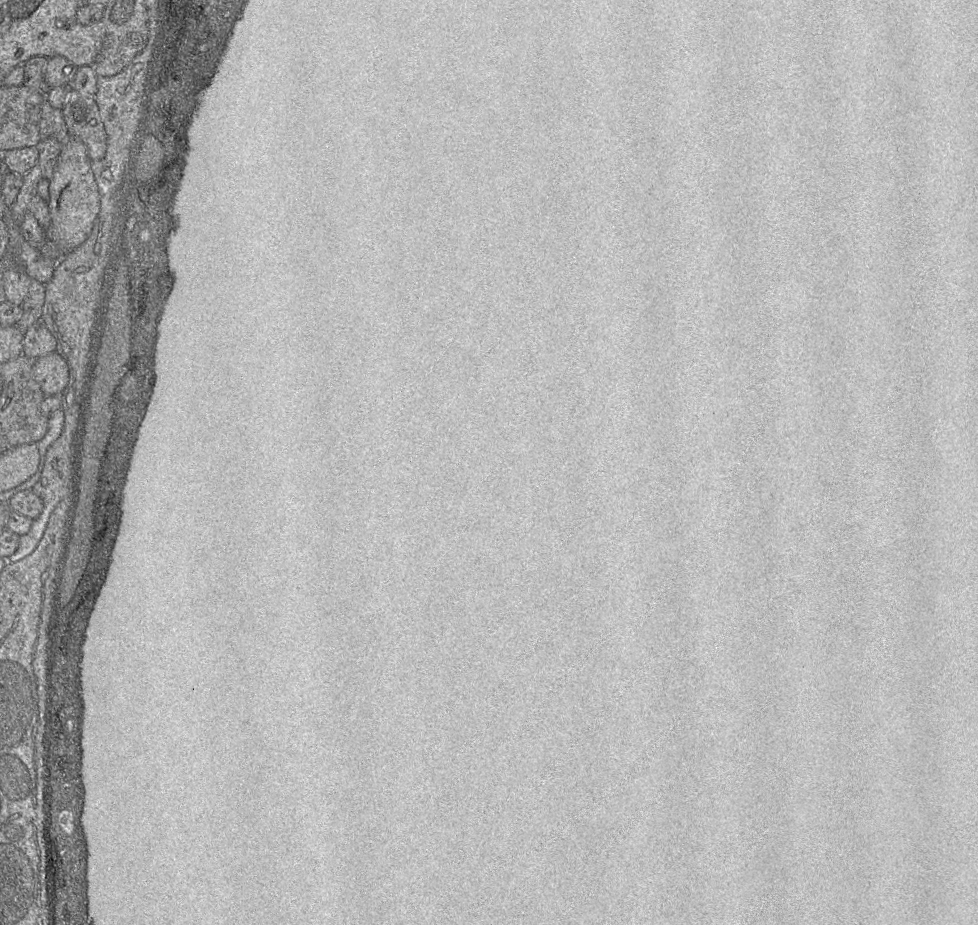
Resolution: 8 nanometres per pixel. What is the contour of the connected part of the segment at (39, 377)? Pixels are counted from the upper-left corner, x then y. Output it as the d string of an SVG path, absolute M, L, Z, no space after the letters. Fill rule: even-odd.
M56 351L33 360L33 378L45 395L60 395L69 382L67 362Z

